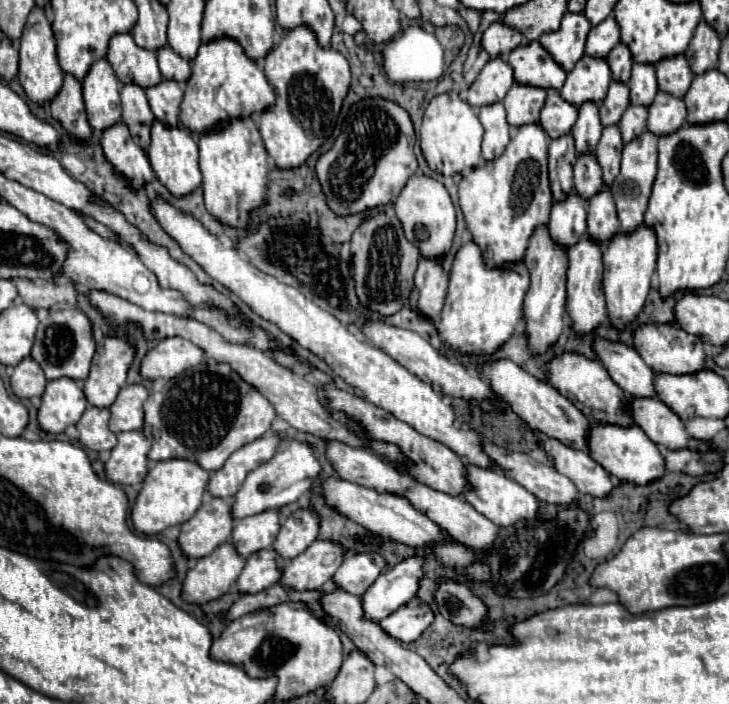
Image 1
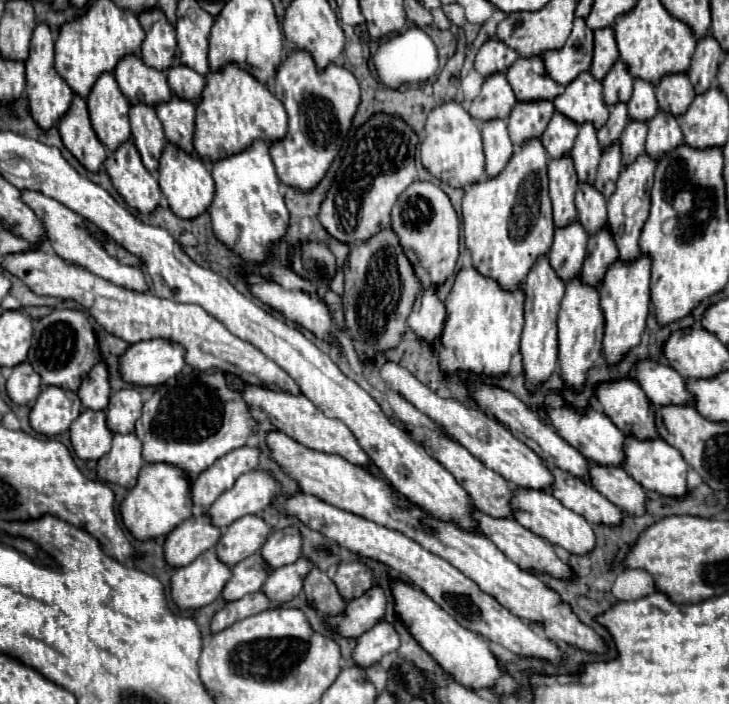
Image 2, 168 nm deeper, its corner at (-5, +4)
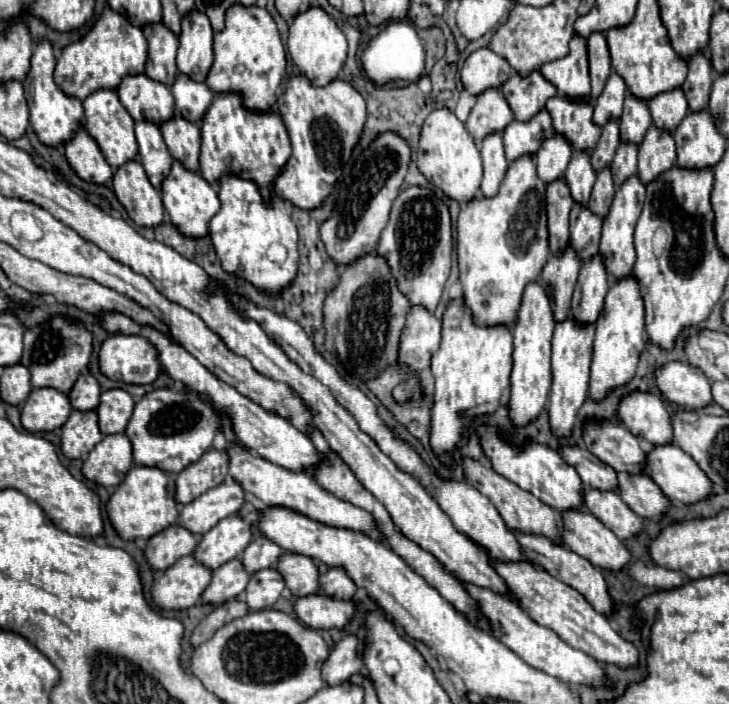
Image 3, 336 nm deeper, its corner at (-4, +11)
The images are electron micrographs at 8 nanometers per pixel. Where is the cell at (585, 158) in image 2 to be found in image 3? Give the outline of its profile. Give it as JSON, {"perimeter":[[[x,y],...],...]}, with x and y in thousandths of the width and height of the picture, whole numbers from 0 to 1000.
{"perimeter":[[[798,212],[785,214],[785,226],[779,232],[774,251],[776,251],[776,260],[782,263],[782,274],[785,274],[787,286],[804,286],[807,288],[809,268],[812,268],[815,251],[818,251],[818,243],[812,240],[807,214],[798,214]]]}

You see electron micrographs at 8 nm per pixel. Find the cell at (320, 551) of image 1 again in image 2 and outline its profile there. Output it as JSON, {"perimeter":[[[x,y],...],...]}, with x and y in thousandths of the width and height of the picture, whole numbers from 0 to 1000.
{"perimeter":[[[416,790],[405,801],[372,810],[366,818],[366,830],[361,830],[361,844],[377,858],[385,861],[402,852],[416,838],[416,821],[429,807],[429,801]]]}

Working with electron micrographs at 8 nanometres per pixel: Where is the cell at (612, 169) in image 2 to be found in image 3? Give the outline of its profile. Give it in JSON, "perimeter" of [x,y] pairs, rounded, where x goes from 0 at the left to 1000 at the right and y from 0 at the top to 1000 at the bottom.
{"perimeter":[[[829,237],[826,243],[820,243],[818,260],[812,266],[812,280],[807,286],[809,297],[815,297],[815,303],[826,303],[826,308],[831,305],[831,297],[837,297],[837,286],[845,274],[842,266],[842,254],[840,254],[840,243],[837,237]]]}

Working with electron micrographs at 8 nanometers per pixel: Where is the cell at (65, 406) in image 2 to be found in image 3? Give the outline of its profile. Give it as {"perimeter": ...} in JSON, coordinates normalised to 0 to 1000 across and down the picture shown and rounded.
{"perimeter":[[[71,550],[47,553],[30,578],[30,607],[41,615],[74,612],[91,601],[96,587],[99,575],[91,558]]]}

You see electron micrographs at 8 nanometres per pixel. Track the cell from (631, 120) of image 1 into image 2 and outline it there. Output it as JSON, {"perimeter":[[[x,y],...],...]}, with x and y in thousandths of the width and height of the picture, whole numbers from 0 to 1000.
{"perimeter":[[[863,173],[849,196],[849,207],[855,210],[855,239],[871,227],[871,222],[879,222],[885,216],[885,193],[888,193],[888,176],[882,173]]]}

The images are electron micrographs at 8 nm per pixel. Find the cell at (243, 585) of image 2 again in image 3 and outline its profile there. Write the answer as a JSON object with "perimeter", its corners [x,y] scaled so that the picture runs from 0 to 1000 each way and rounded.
{"perimeter":[[[318,794],[291,811],[291,825],[283,834],[283,842],[277,842],[277,854],[280,857],[316,854],[316,848],[326,848],[337,837],[343,820],[346,817],[335,808],[332,797]]]}

